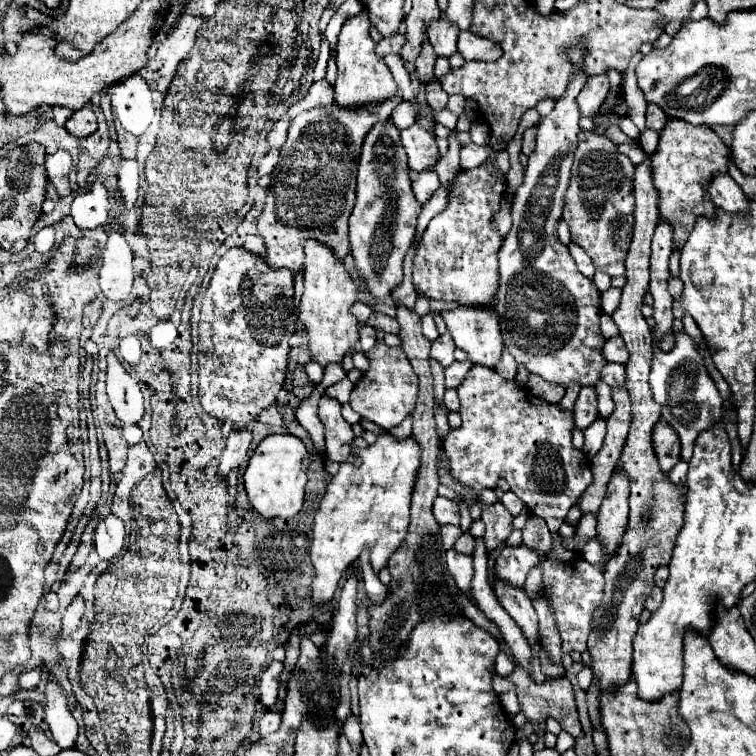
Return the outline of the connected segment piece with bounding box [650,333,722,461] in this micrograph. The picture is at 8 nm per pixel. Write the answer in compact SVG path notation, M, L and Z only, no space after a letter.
M684 333L684 337L676 337L676 347L670 353L654 355L652 369L650 369L650 387L654 393L654 401L662 405L662 417L672 425L680 437L684 461L692 459L692 449L696 437L712 429L722 417L722 397L710 379L700 349L692 343L692 339Z

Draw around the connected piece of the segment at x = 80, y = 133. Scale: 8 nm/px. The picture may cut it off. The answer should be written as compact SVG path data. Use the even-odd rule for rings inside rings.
M86 103L82 109L74 111L74 115L66 121L66 131L78 139L88 137L96 131L96 115L92 111L92 103Z

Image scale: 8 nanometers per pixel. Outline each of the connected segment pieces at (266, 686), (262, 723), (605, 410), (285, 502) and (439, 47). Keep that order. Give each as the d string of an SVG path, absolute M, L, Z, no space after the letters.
M272 661L260 677L258 689L260 689L260 703L264 707L272 707L276 703L276 677L278 675L280 675L280 663Z
M266 711L264 717L258 721L258 729L262 737L268 737L270 733L278 731L278 727L280 727L280 715L276 711Z
M598 381L596 391L598 391L598 417L600 419L608 419L614 413L614 403L612 403L610 387L604 385L602 381Z
M270 435L252 453L244 471L244 489L254 511L266 519L282 517L290 519L302 509L308 451L304 443L294 435Z
M442 11L442 15L438 19L432 19L426 33L428 33L428 39L430 39L436 55L450 57L452 53L456 53L456 39L458 39L460 29L456 27L456 23L452 23L446 17L444 11Z

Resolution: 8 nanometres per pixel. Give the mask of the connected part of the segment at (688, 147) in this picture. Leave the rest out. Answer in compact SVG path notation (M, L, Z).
M668 121L668 125L660 133L660 143L652 161L652 179L654 187L658 191L658 211L660 221L666 221L674 227L674 239L672 247L674 251L680 251L688 239L688 233L692 231L692 225L698 217L714 219L716 207L712 205L708 183L720 175L728 173L728 147L722 143L722 139L708 127L694 127L686 121Z

